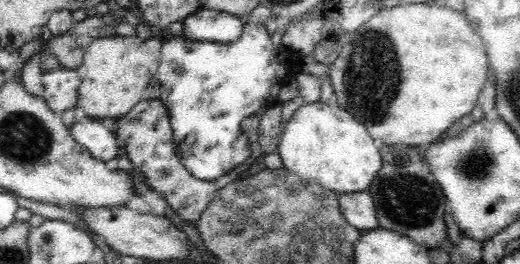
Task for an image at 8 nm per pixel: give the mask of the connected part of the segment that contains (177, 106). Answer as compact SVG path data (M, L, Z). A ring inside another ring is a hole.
M247 22L240 40L234 42L234 44L217 44L216 42L200 42L190 41L183 36L175 36L169 40L165 40L161 51L160 62L157 68L157 77L160 82L161 94L159 99L166 105L169 112L169 122L171 123L171 129L174 137L174 147L178 158L183 162L183 165L192 173L194 178L200 180L216 180L224 174L228 174L235 166L242 164L251 155L251 144L249 138L243 133L242 125L244 122L253 115L263 114L265 109L273 103L278 102L278 92L283 85L288 84L290 80L296 79L300 72L300 60L301 56L288 52L284 47L274 48L272 45L270 35L266 31L264 26L257 26L252 22Z

